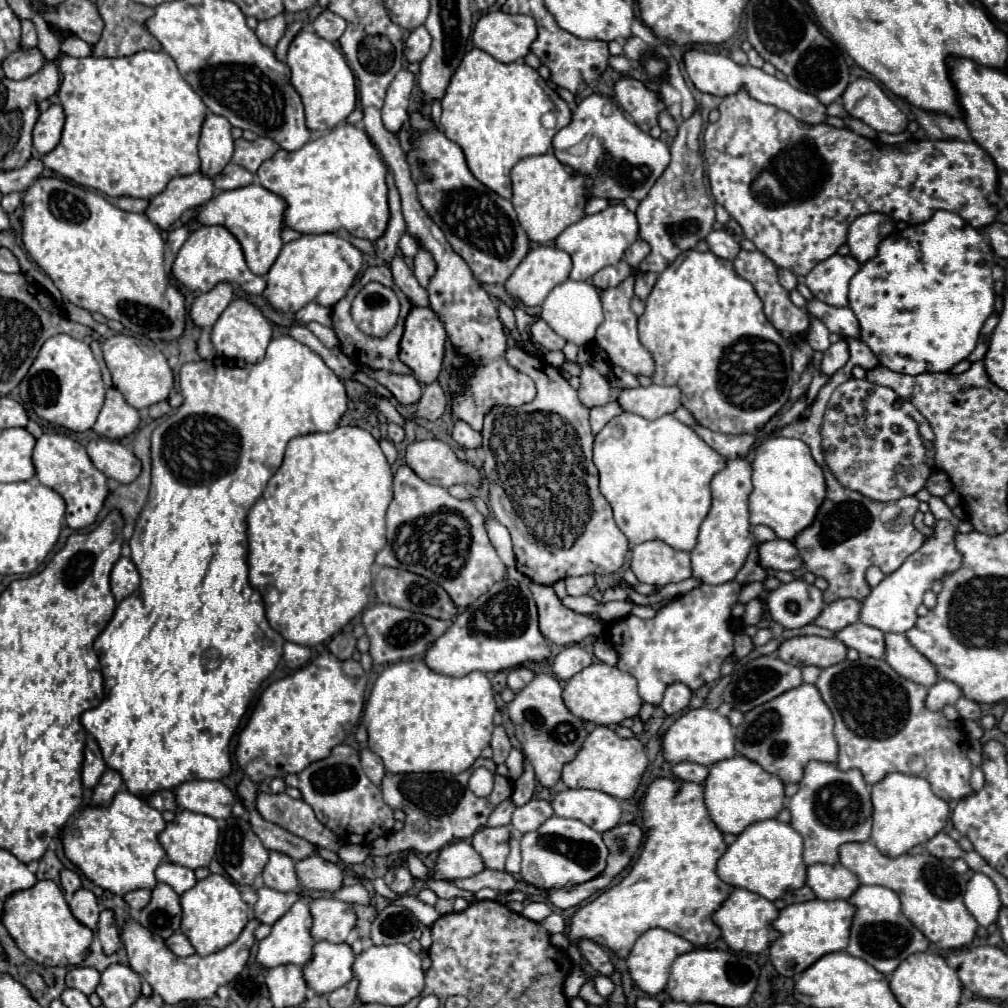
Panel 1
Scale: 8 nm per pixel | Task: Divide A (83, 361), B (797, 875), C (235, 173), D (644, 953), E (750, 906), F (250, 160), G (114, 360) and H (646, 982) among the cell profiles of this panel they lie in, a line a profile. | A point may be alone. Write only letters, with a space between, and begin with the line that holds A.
A
B
C
D H
E
F
G

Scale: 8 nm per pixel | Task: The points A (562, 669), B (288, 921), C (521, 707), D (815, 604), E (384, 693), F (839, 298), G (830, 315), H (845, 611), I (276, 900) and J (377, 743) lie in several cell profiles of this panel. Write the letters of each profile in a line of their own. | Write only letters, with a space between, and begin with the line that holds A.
A
B
C
D
E J
F
G
H
I

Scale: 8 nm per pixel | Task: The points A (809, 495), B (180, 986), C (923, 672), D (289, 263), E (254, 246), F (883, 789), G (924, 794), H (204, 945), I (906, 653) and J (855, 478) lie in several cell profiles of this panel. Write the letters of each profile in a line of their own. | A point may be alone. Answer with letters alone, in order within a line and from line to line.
A
B
C I
D
E
F G
H
J

